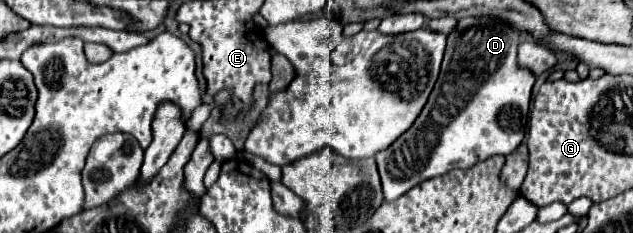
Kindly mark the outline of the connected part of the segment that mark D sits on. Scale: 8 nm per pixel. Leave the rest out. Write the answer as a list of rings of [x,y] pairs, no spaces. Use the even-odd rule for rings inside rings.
[[[461,19],[455,31],[447,39],[447,49],[441,65],[441,75],[429,95],[427,105],[415,119],[415,123],[387,149],[375,155],[385,201],[393,201],[419,185],[421,181],[445,175],[453,169],[467,169],[491,155],[509,155],[525,137],[529,119],[529,99],[535,77],[529,69],[521,69],[515,61],[519,45],[519,33],[505,21],[497,19]]]

